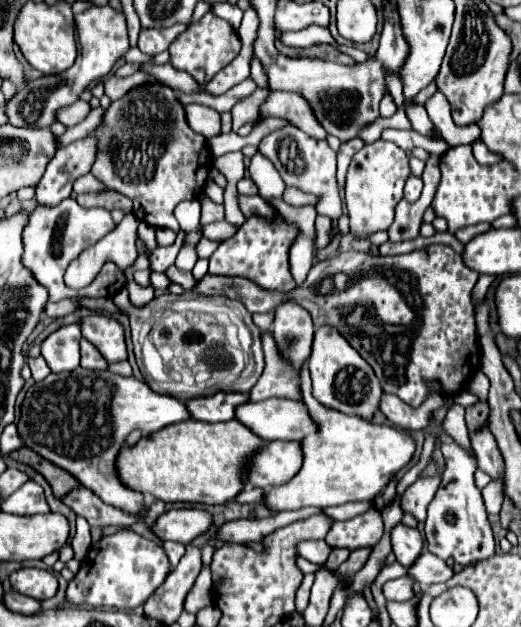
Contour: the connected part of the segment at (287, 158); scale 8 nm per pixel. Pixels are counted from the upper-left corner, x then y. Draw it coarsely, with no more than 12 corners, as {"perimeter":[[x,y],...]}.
{"perimeter":[[302,130],[266,136],[258,150],[286,186],[318,196],[338,230],[336,152]]}

